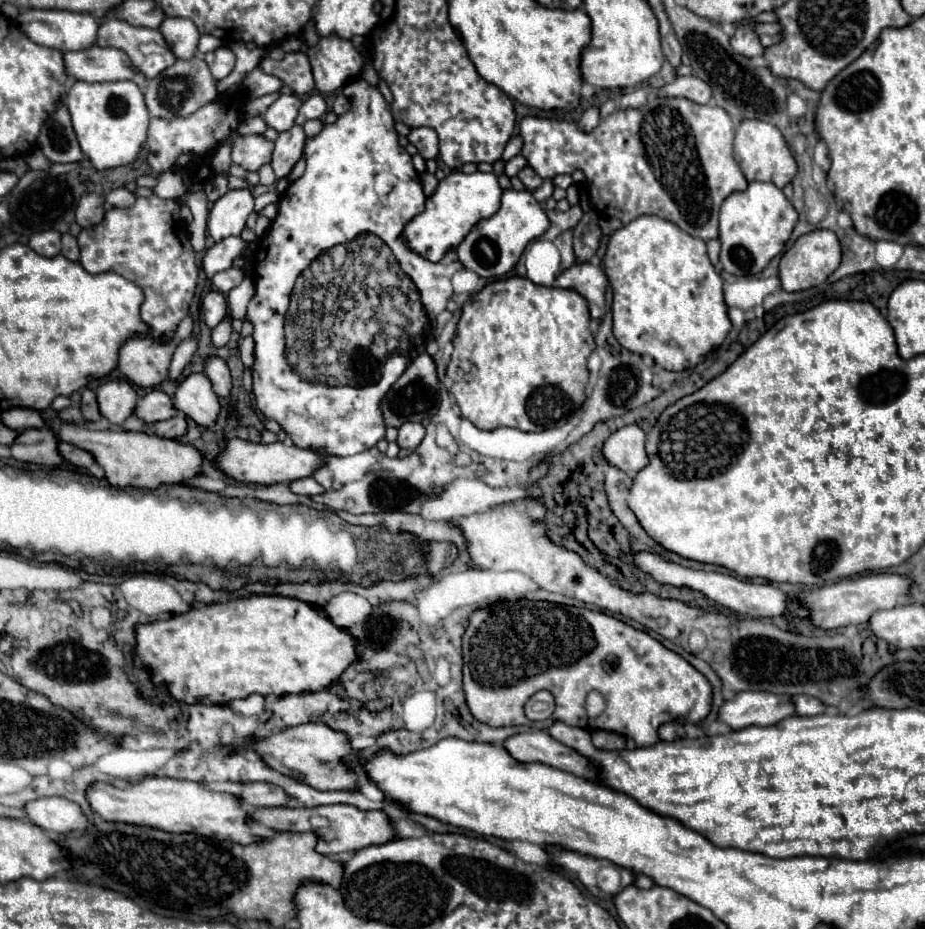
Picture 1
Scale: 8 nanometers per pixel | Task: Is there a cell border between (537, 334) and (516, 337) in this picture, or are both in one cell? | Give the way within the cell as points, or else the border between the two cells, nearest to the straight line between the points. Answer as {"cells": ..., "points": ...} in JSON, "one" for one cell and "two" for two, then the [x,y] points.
{"cells":"one","points":[[519,342]]}

